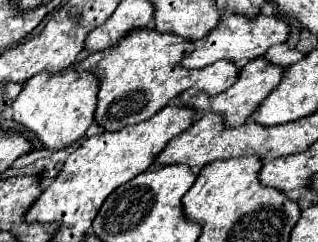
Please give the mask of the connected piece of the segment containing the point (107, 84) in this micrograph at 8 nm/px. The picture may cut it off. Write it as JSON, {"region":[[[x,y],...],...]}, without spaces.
{"region":[[[145,27],[145,29],[139,29],[139,31],[131,31],[115,47],[99,51],[99,53],[91,53],[87,59],[79,61],[77,63],[79,73],[91,71],[99,79],[95,123],[105,131],[119,131],[127,125],[135,125],[135,123],[141,123],[141,121],[153,117],[171,99],[175,99],[179,93],[183,93],[191,87],[201,91],[201,93],[207,93],[207,95],[217,95],[217,93],[225,91],[229,85],[235,83],[239,69],[233,67],[233,63],[215,63],[213,67],[203,67],[203,69],[197,69],[197,71],[189,71],[189,69],[181,67],[183,55],[189,53],[191,49],[193,49],[193,43],[185,43],[185,39],[177,39],[177,35],[159,35],[151,27]]]}

